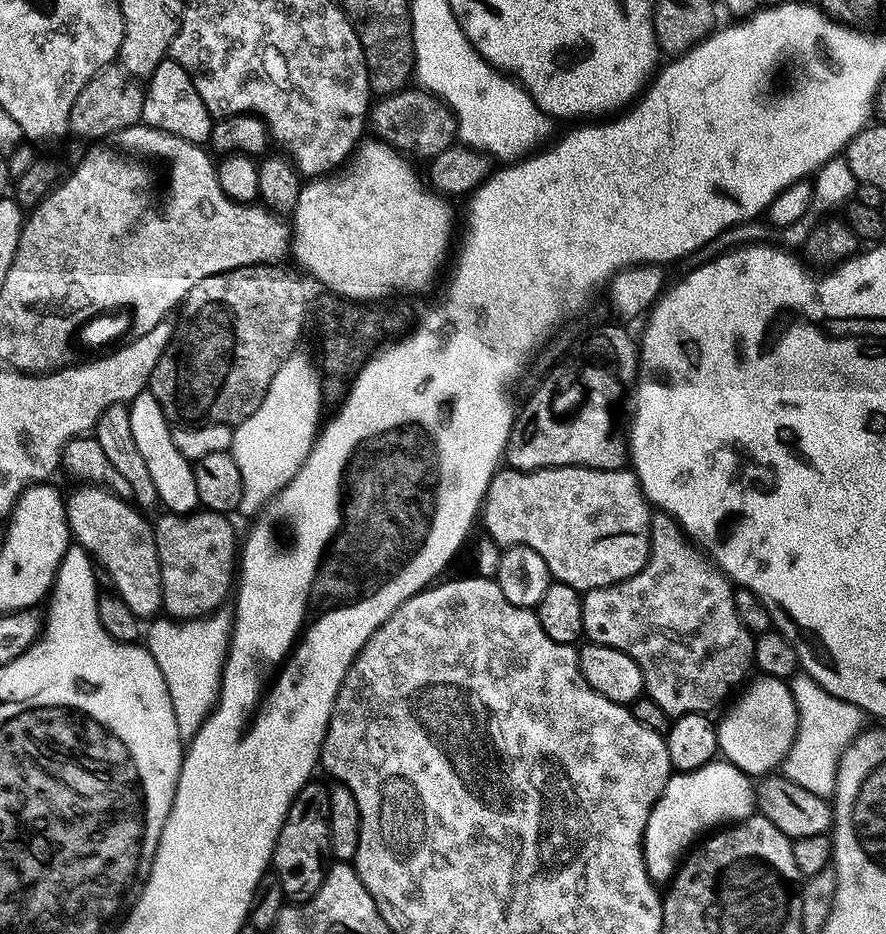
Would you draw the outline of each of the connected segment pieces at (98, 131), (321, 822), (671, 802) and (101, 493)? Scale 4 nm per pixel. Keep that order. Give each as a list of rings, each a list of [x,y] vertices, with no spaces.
[[[113,62],[100,69],[82,86],[82,94],[74,98],[74,106],[70,110],[69,133],[80,140],[99,142],[123,128],[132,128],[142,121],[145,85],[131,76],[119,63]]]
[[[316,783],[305,784],[292,799],[270,861],[271,871],[275,872],[278,882],[282,882],[285,901],[294,904],[304,904],[314,898],[314,894],[318,894],[333,859],[330,846],[329,785]]]
[[[723,758],[693,772],[676,772],[669,776],[658,802],[650,810],[644,831],[644,861],[648,877],[653,882],[671,881],[686,853],[701,837],[721,826],[745,820],[753,812],[753,781],[748,773]]]
[[[76,486],[72,493],[67,493],[64,509],[72,540],[110,574],[115,595],[136,617],[155,617],[164,607],[162,570],[158,562],[156,534],[150,520],[148,524],[144,517],[147,515],[127,499],[99,486]]]

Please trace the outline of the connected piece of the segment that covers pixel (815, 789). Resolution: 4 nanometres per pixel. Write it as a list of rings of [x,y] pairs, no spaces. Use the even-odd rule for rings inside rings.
[[[806,673],[794,674],[788,685],[798,710],[798,726],[795,742],[782,765],[783,775],[815,796],[829,799],[835,793],[841,754],[852,744],[854,737],[863,731],[865,715],[853,703],[836,698],[818,686]]]

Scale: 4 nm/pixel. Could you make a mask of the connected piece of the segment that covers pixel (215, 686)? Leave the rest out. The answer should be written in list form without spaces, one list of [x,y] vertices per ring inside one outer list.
[[[217,610],[196,620],[156,618],[146,628],[146,647],[154,662],[158,662],[158,670],[162,670],[174,706],[174,722],[178,722],[178,734],[182,738],[195,736],[220,699],[220,679],[224,673],[224,660],[228,657],[228,646],[232,642],[234,619],[231,611],[224,611]]]

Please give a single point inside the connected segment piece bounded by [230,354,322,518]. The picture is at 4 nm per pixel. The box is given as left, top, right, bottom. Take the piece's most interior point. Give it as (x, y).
(270, 446)

